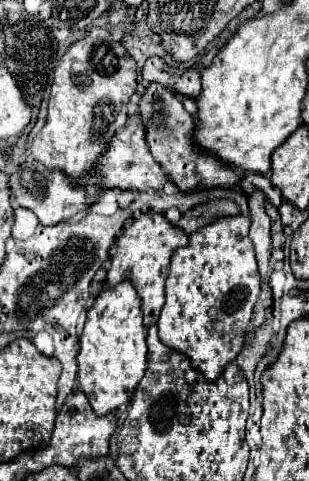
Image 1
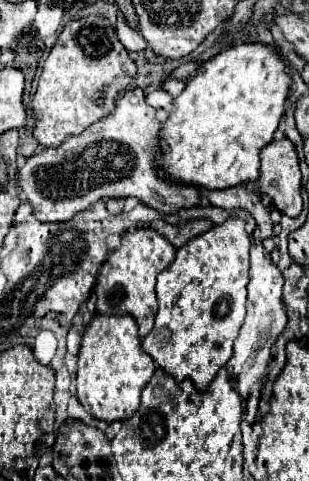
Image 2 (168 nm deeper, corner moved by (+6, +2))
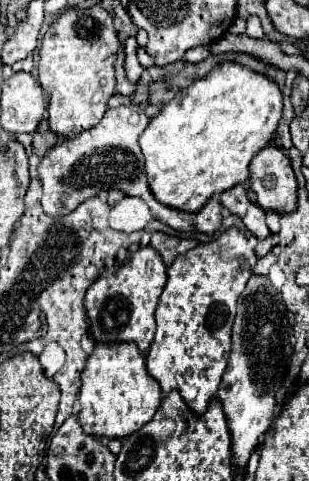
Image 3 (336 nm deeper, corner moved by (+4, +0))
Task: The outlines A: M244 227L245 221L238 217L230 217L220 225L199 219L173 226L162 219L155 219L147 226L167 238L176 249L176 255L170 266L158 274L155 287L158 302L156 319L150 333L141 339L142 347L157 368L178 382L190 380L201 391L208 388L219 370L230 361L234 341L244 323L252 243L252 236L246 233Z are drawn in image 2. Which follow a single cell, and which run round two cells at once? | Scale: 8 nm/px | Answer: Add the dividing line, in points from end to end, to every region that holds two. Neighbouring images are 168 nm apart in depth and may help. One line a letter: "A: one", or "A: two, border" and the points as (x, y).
A: two, border (213, 227), (210, 227), (204, 233), (196, 235), (176, 249)

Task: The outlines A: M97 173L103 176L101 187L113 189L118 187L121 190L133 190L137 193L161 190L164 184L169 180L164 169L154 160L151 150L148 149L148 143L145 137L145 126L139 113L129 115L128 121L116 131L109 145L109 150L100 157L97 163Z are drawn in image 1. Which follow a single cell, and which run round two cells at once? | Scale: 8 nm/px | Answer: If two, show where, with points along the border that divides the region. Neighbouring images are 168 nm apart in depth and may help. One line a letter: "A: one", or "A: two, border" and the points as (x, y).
A: one

